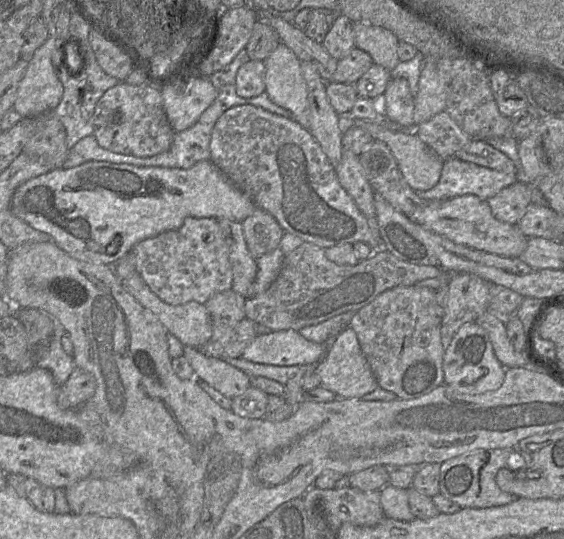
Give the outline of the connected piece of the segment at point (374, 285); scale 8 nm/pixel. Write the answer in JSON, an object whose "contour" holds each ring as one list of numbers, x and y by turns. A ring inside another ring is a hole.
{"contour":[[303,242,283,260,281,270,262,294,247,298,246,319,269,330,300,329,319,324,347,311,358,311,379,294,398,286,428,287,438,290,447,284,451,273,435,265,417,265,380,248,356,265,340,265,329,260,325,249]]}

